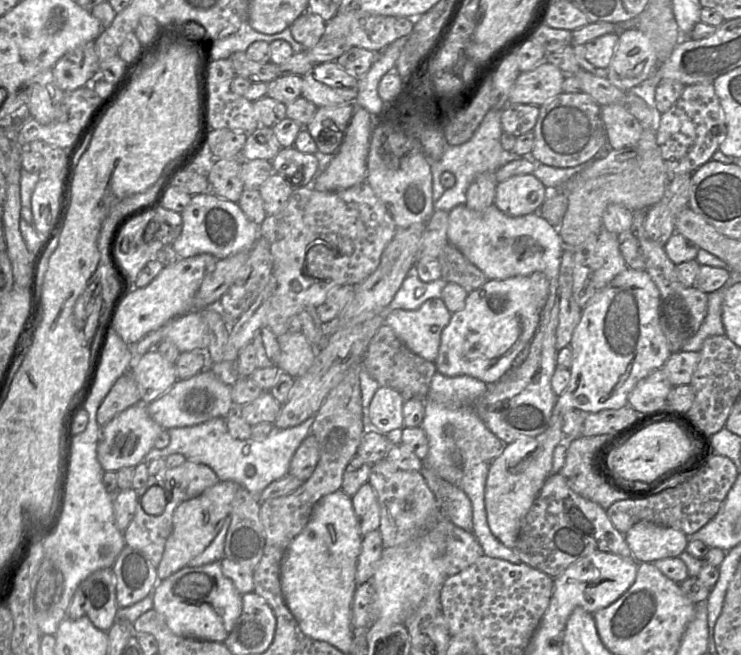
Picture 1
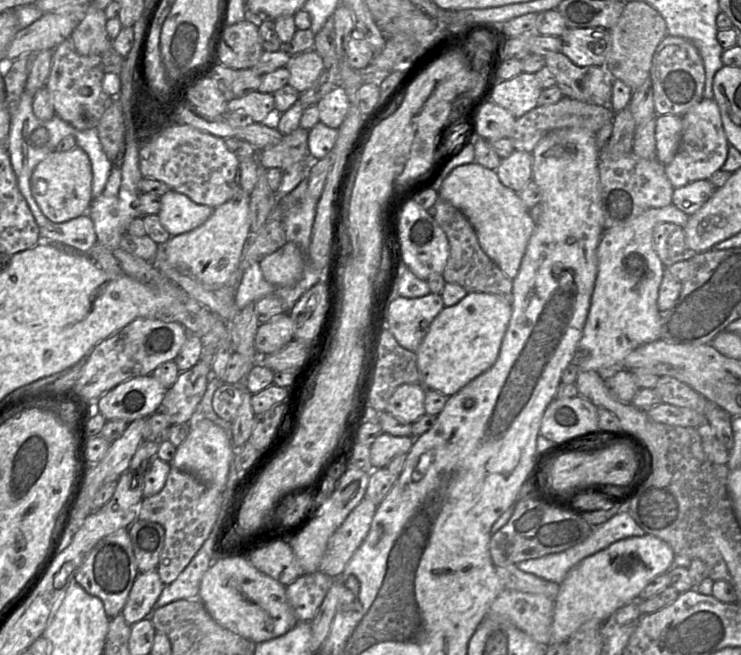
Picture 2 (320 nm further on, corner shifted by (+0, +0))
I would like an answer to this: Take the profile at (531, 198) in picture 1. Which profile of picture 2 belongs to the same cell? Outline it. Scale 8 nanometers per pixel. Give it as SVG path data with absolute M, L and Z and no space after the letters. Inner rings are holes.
M514 150L514 152L501 160L500 165L496 169L496 173L502 184L515 192L520 192L533 177L533 156L532 153Z

